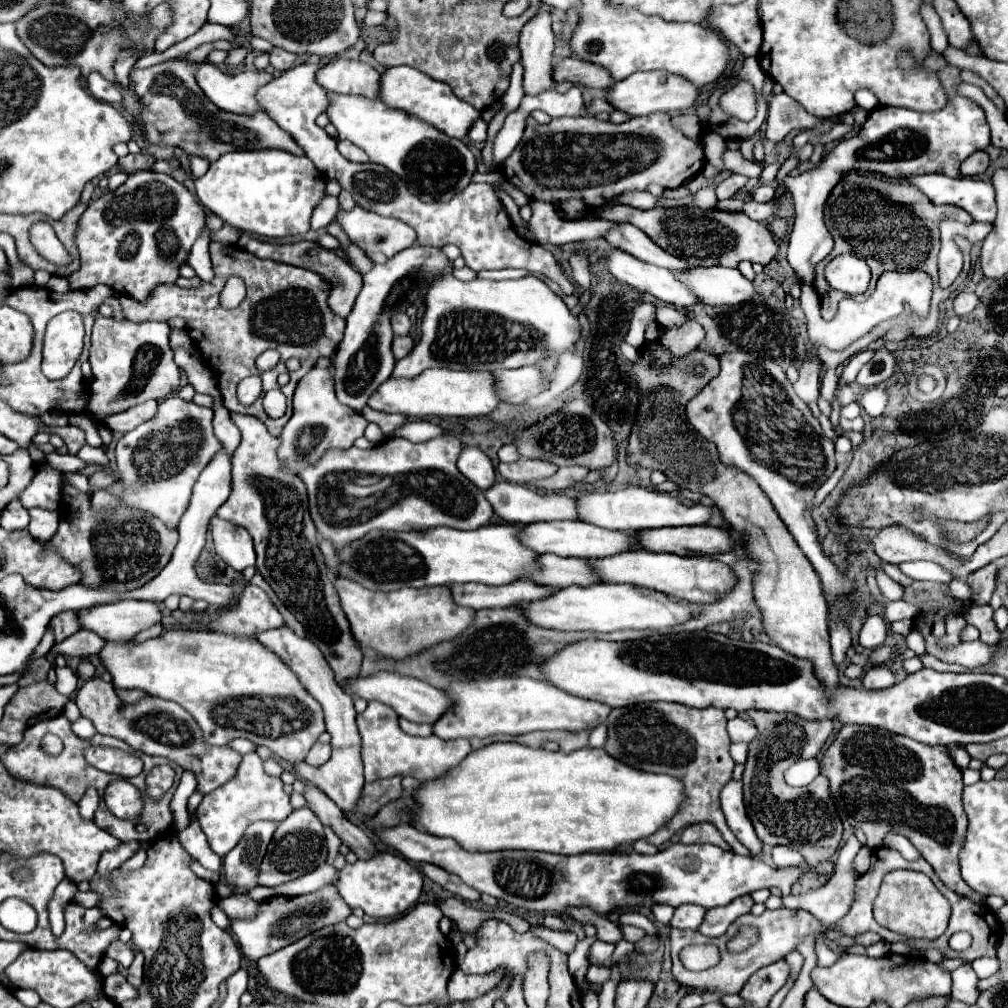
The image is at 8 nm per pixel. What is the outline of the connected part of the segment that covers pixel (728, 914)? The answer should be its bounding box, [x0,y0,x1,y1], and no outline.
[698,896,752,938]

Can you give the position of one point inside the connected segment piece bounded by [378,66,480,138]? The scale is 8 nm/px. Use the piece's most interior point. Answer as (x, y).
(402, 87)

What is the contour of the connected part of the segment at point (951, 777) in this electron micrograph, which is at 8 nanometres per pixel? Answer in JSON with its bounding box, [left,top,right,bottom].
[820,724,986,904]

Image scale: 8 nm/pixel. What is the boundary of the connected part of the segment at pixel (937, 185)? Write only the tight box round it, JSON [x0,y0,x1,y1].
[908,174,996,222]

